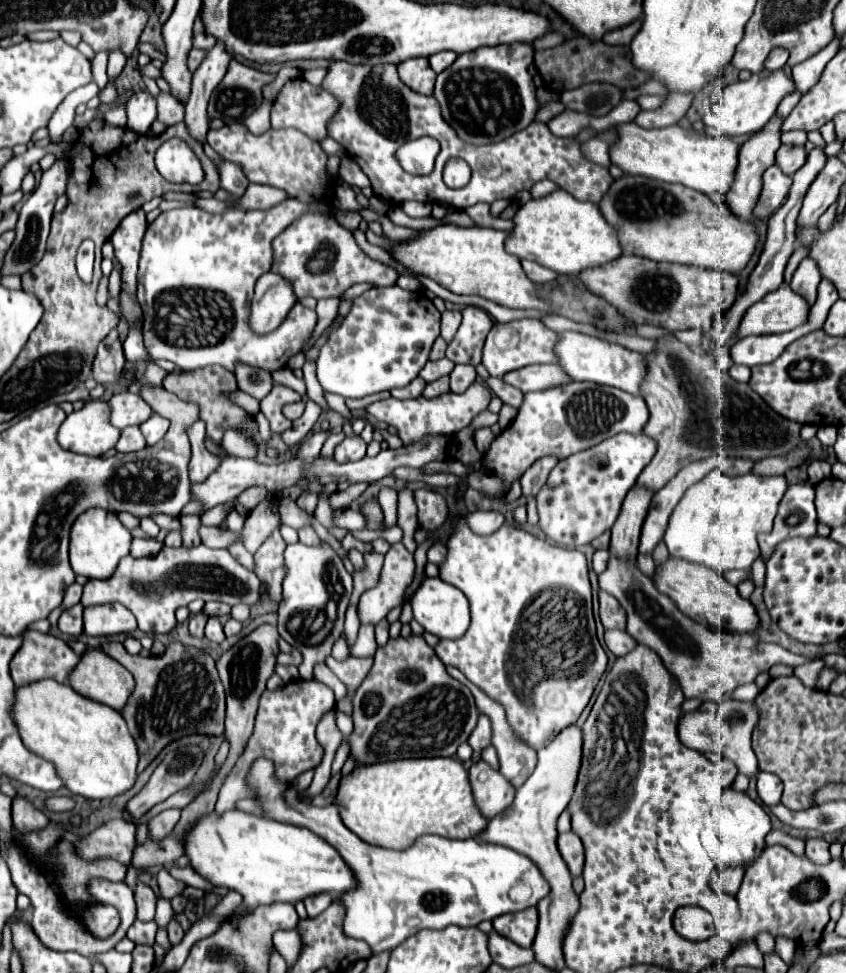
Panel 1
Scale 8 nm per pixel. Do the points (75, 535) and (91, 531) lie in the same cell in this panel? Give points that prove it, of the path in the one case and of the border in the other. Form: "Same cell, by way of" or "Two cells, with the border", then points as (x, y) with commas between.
Same cell, by way of (82, 531)

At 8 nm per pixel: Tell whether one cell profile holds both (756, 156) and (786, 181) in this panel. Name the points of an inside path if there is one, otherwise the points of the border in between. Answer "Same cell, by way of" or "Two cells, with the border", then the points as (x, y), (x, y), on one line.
Two cells, with the border (755, 219), (753, 209), (756, 207), (758, 198), (761, 194), (764, 172), (770, 166), (775, 165)

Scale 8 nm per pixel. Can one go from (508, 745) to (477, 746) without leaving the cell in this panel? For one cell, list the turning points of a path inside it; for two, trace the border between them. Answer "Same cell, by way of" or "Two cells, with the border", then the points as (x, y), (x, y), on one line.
Two cells, with the border (479, 713), (484, 713), (485, 715), (488, 715), (489, 719), (491, 720), (493, 730), (493, 746)

